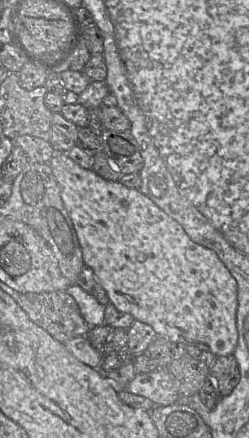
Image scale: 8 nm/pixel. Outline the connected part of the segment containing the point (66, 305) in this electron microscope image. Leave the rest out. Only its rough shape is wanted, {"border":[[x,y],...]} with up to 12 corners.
{"border":[[66,291],[21,293],[32,322],[61,343],[91,329]]}

